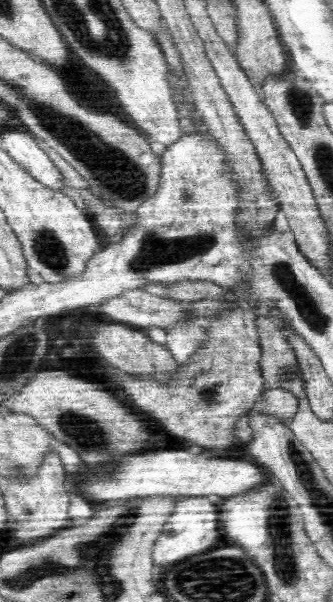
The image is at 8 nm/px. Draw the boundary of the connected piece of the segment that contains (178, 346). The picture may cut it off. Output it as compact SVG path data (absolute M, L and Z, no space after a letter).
M206 316L191 318L186 322L175 324L165 332L165 345L171 356L180 363L189 361L189 357L205 341Z

